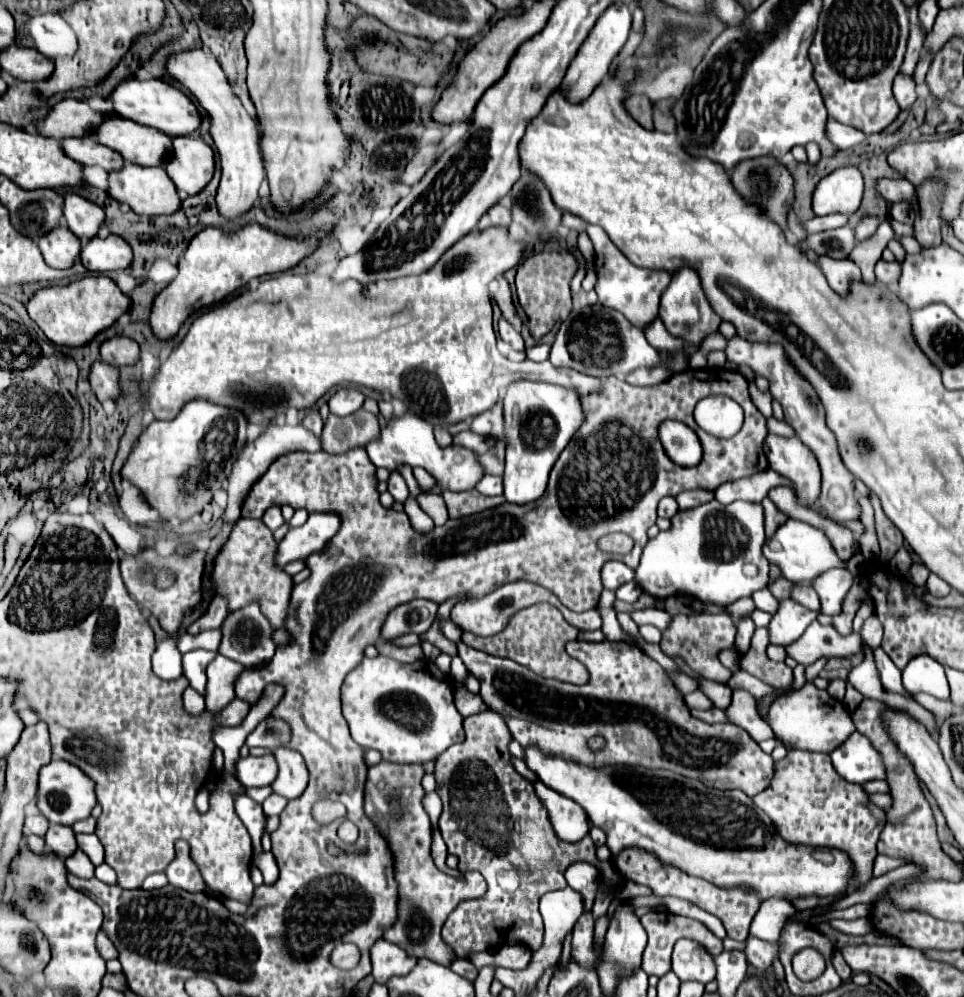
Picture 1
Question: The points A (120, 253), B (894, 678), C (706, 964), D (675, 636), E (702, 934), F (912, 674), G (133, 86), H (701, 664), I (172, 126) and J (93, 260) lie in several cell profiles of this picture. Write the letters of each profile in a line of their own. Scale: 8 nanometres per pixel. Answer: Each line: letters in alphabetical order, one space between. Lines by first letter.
A J
B
C
D H
E
F
G I

